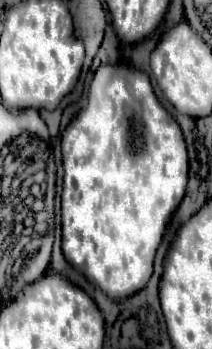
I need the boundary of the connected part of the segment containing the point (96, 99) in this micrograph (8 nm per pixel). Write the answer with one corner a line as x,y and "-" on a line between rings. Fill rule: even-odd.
104,65
96,71
92,85
90,85
90,97
88,97
88,105
84,111
78,113
78,117
72,119
72,123
66,127
66,131
62,132
62,162
64,168
63,189
62,189
62,253
66,257
66,261
76,267
78,271
84,273
84,277
94,283
96,287
102,289
102,293
106,293
108,297
112,297
114,301
118,299
128,299
132,297
136,291
140,291
150,275
152,275
152,265
154,265
154,255
156,249
164,237
166,225
172,217
172,213
178,209
188,183
188,155
186,155
186,143
180,131
180,125
174,121
174,117
158,103
150,79
146,73
132,69
130,65
-
130,107
142,107
142,119
144,119
144,135
142,135
142,145
140,149
132,149
132,137
134,131
130,127
128,121
128,111

